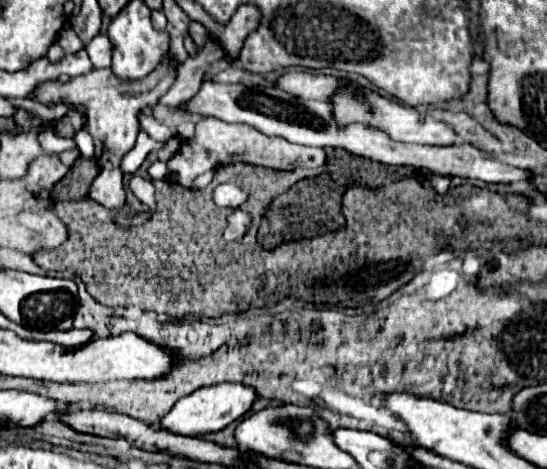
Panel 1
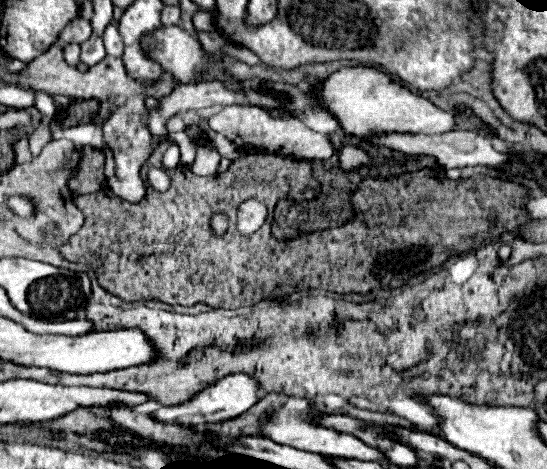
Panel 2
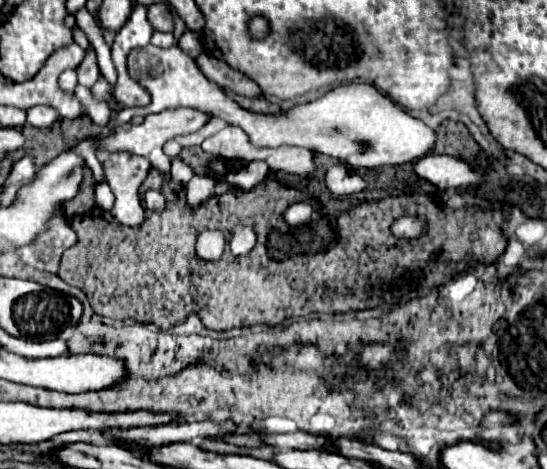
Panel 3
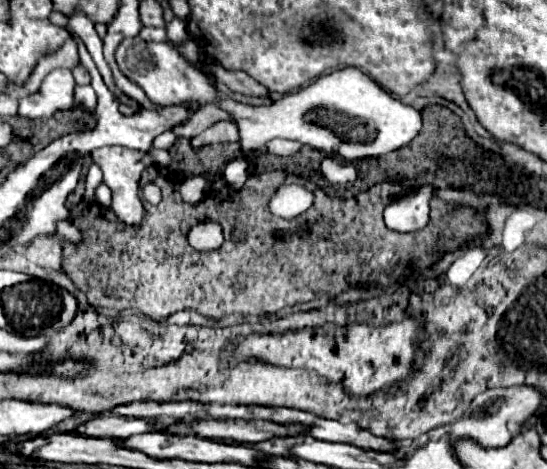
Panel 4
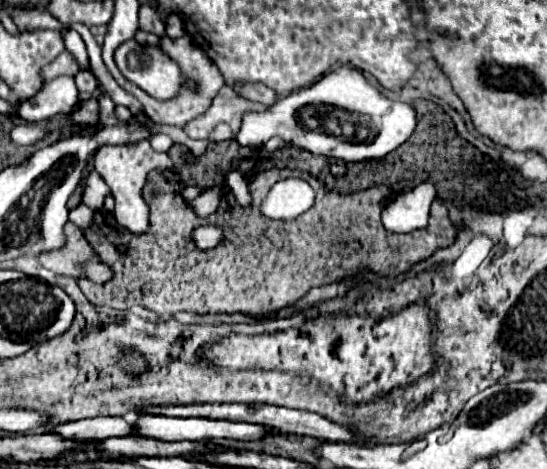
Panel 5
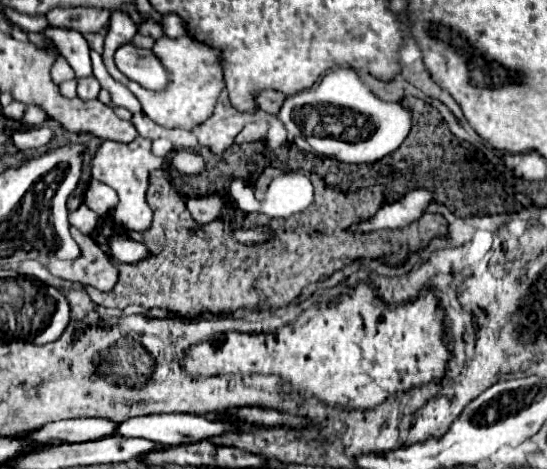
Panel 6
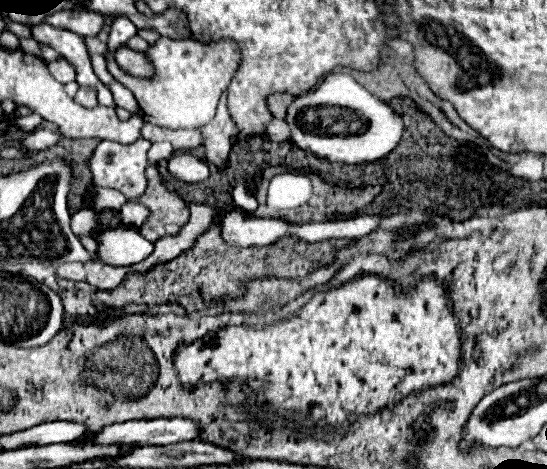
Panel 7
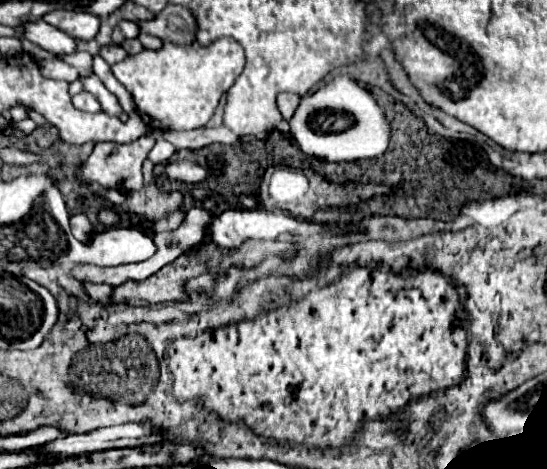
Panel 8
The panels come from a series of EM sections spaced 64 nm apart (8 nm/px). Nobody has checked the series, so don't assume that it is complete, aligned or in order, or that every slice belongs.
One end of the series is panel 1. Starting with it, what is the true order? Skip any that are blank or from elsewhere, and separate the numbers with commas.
1, 2, 3, 4, 5, 6, 7, 8

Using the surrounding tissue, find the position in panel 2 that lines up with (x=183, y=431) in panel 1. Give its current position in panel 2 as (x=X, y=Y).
(x=196, y=420)

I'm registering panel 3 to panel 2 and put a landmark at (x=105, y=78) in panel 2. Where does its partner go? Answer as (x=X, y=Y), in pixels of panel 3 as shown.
(x=99, y=97)

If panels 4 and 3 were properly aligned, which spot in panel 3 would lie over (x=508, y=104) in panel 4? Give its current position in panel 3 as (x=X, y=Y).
(x=515, y=117)

